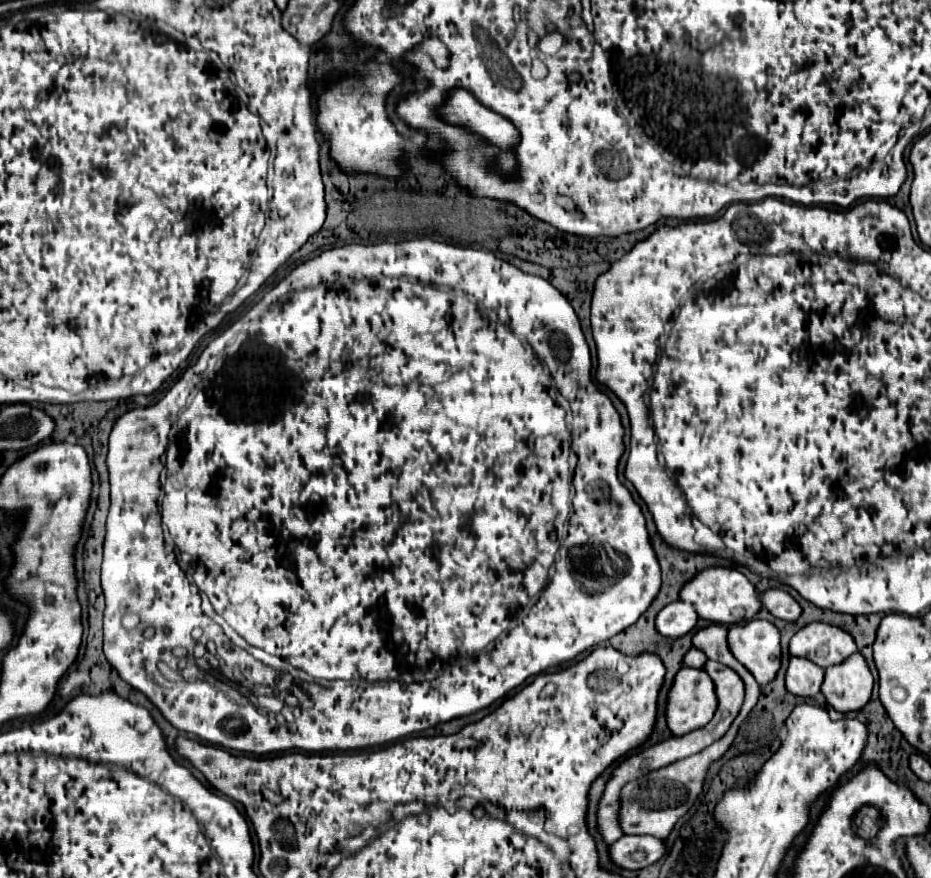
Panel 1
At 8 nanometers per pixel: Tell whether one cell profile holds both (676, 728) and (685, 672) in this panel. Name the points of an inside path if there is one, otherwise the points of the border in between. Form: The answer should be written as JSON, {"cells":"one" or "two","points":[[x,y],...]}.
{"cells":"one","points":[[674,725]]}

